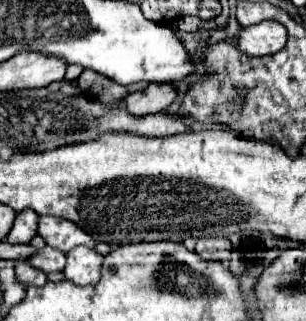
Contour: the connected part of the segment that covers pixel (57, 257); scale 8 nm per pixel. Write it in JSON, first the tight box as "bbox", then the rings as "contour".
{"bbox":[27,246,65,272],"contour":[[[45,246],[43,250],[39,250],[27,262],[31,262],[31,266],[35,266],[35,268],[39,268],[43,272],[63,272],[63,268],[65,268],[65,254]]]}

